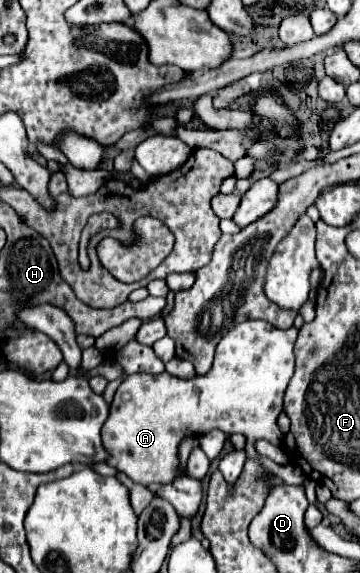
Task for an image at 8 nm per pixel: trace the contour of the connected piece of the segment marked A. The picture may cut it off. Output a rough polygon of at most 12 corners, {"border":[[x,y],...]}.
{"border":[[233,327],[209,373],[129,375],[101,429],[135,483],[175,479],[177,447],[247,437],[279,445],[295,327]]}

